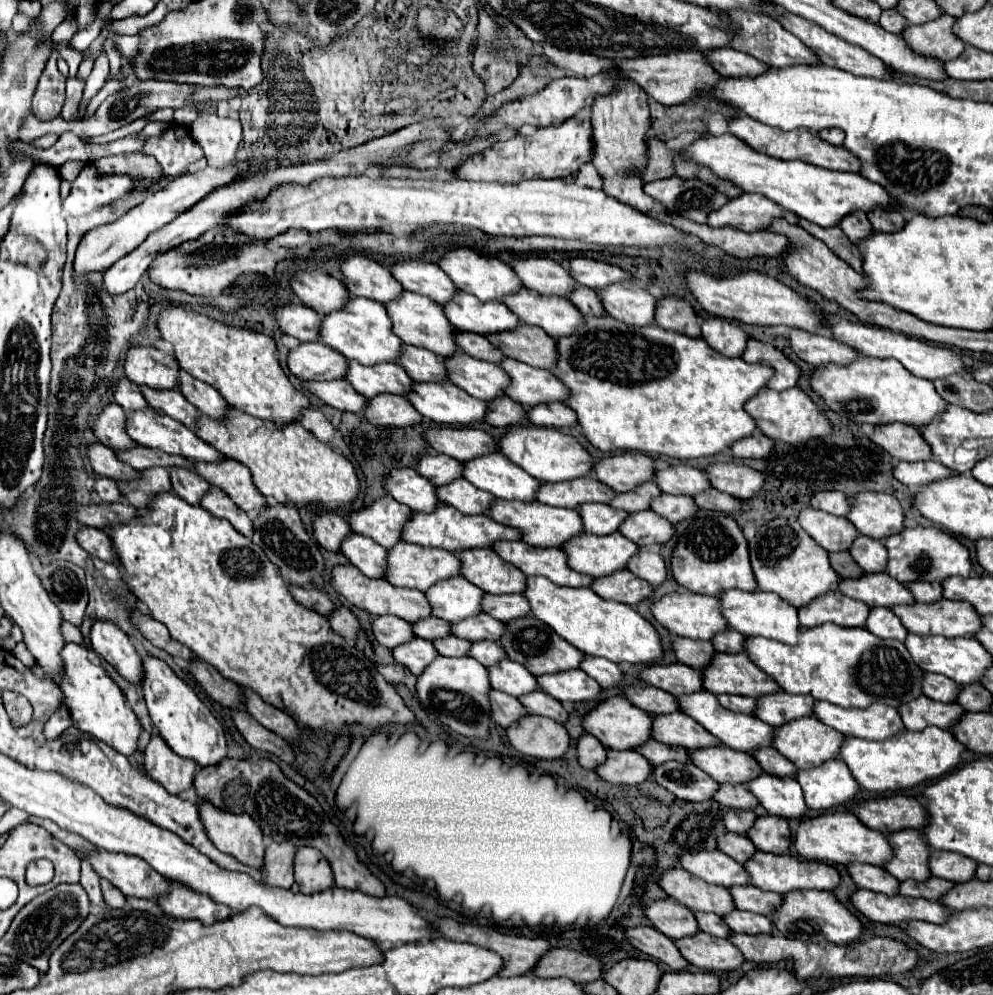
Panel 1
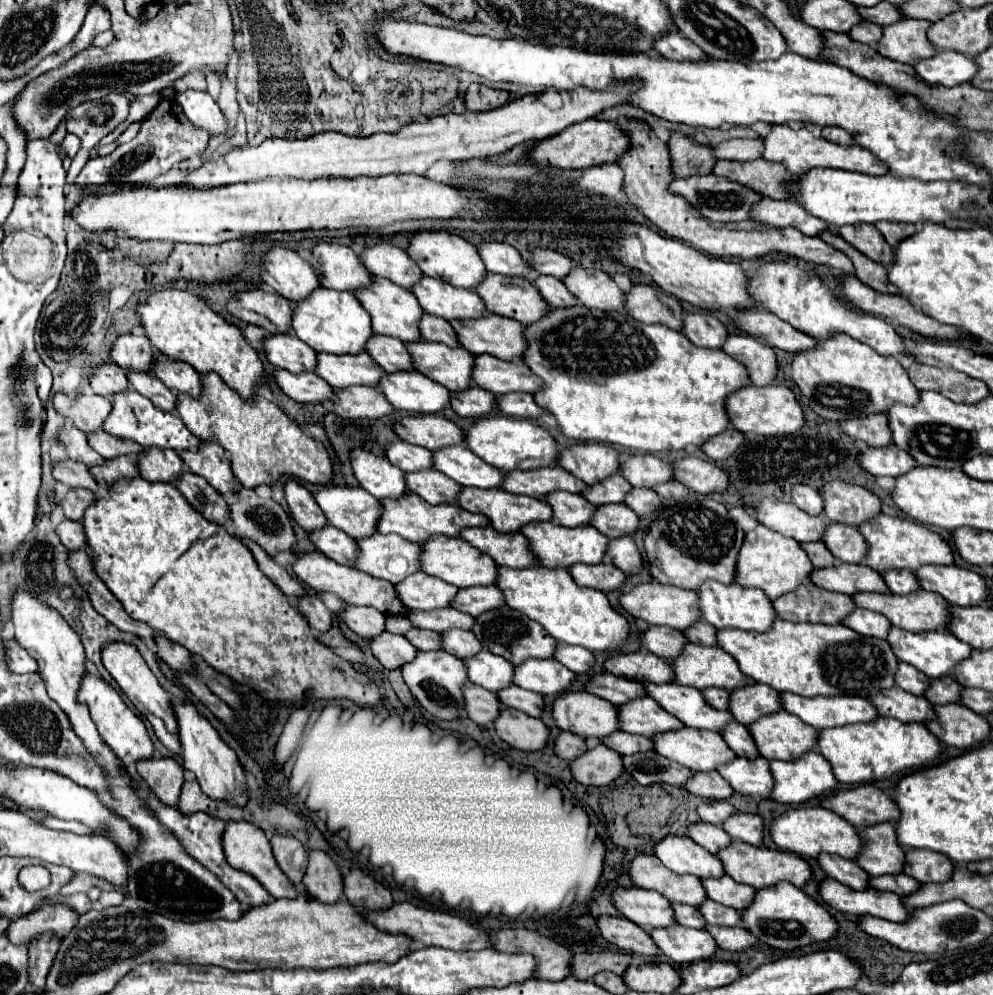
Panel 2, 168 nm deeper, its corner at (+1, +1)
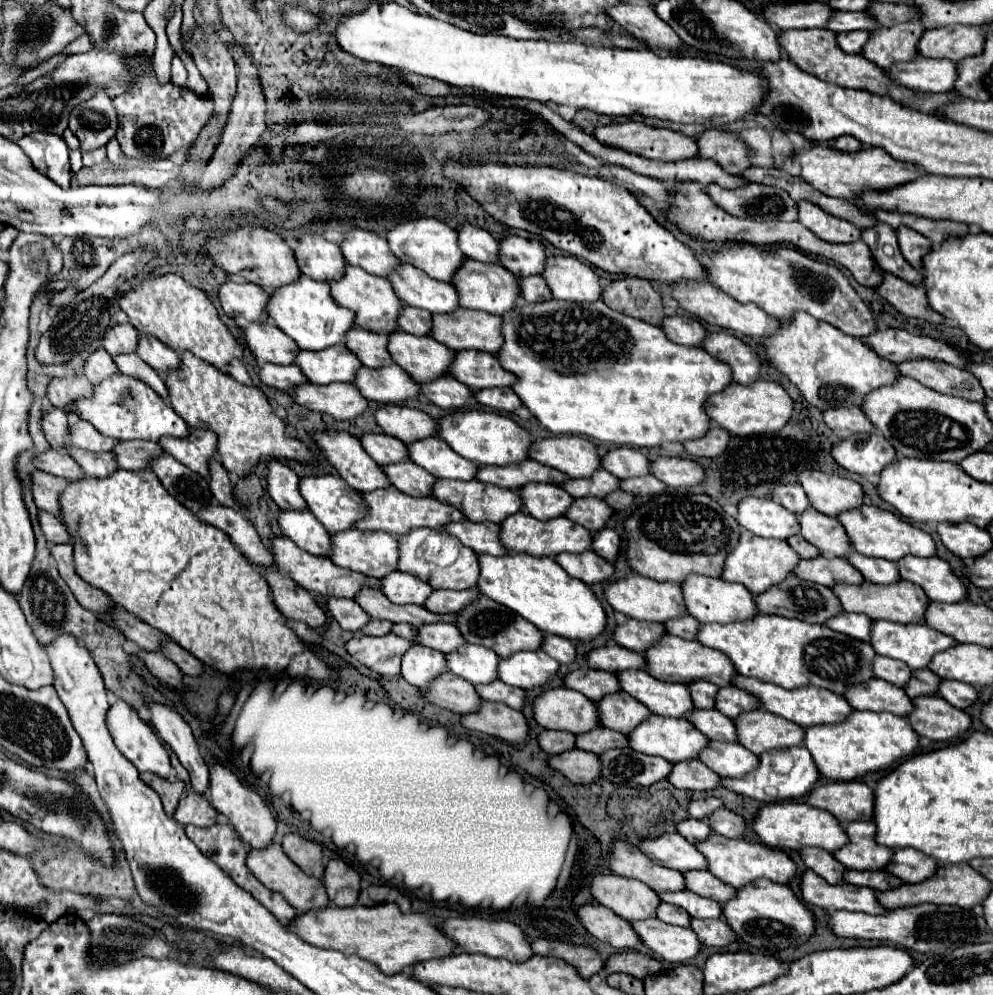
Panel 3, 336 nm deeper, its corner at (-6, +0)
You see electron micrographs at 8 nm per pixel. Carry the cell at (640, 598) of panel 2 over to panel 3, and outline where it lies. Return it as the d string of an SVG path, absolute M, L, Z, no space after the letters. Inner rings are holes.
M630 573L628 577L610 583L604 589L604 597L616 611L624 613L626 617L638 619L638 621L664 623L668 619L676 619L676 617L686 615L684 601L682 601L682 591L680 591L678 583L660 583L660 581L642 577L638 573Z

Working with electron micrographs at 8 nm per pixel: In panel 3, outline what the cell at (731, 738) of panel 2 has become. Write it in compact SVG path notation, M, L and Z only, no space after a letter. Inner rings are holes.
M696 709L696 711L692 711L692 719L686 719L686 721L692 723L700 733L708 735L708 739L736 741L736 727L734 727L732 719L728 719L726 715L722 715L716 709L712 709L712 711Z

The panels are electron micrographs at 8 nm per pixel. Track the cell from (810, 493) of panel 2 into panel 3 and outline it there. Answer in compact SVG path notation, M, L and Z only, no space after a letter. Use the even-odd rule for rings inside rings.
M780 485L770 491L770 497L778 501L782 507L786 507L792 513L802 513L804 509L810 507L808 497L804 495L800 485Z

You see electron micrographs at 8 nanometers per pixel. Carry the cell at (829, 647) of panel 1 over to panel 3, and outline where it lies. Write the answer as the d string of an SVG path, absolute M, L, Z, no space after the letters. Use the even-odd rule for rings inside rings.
M758 613L754 619L744 623L700 623L696 641L704 647L722 651L732 661L736 673L774 683L784 689L816 685L842 695L846 687L864 683L874 677L872 661L876 651L870 643L836 633L826 625L810 625L800 619Z

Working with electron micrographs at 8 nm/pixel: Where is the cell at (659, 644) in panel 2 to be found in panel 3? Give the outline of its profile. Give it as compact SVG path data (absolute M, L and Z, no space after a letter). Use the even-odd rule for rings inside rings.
M628 619L622 625L616 625L614 629L614 641L630 651L644 653L648 647L652 647L662 635L664 627L660 623L648 623L648 621L636 621Z

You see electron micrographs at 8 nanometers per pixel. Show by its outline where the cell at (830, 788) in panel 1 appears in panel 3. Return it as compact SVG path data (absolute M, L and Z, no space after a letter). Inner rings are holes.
M790 747L788 749L775 749L770 753L762 753L760 765L752 775L744 775L740 779L724 779L720 777L720 785L728 791L734 791L742 797L750 797L762 803L776 803L776 801L788 801L788 799L800 799L810 791L810 787L820 779L820 773L808 753L806 747ZM770 756L771 764L770 765Z

